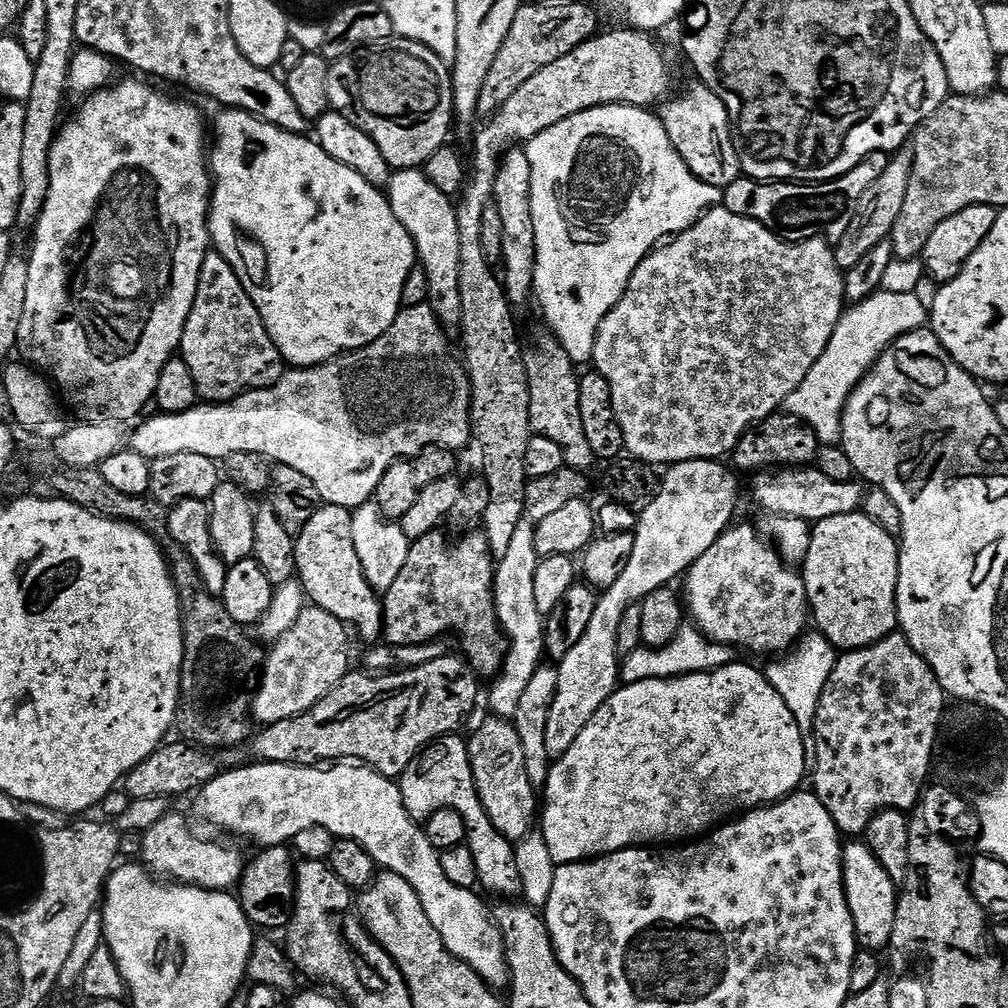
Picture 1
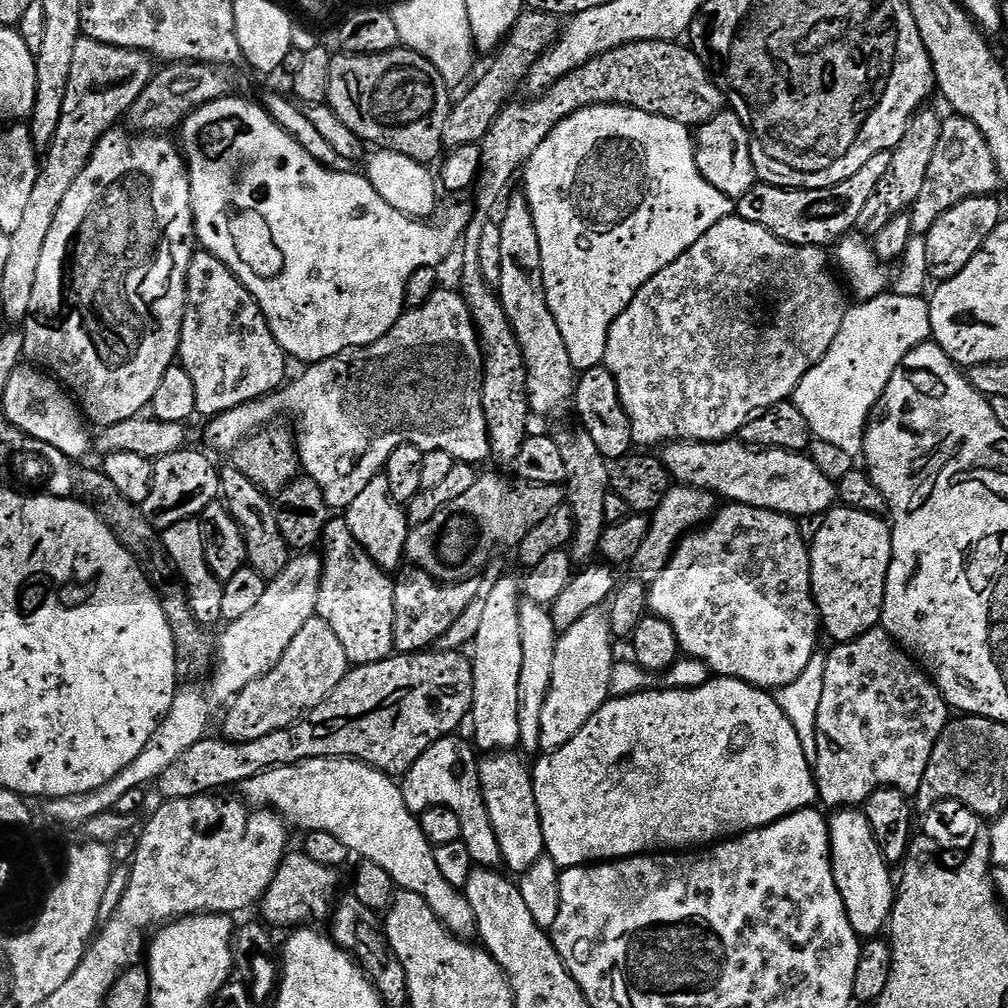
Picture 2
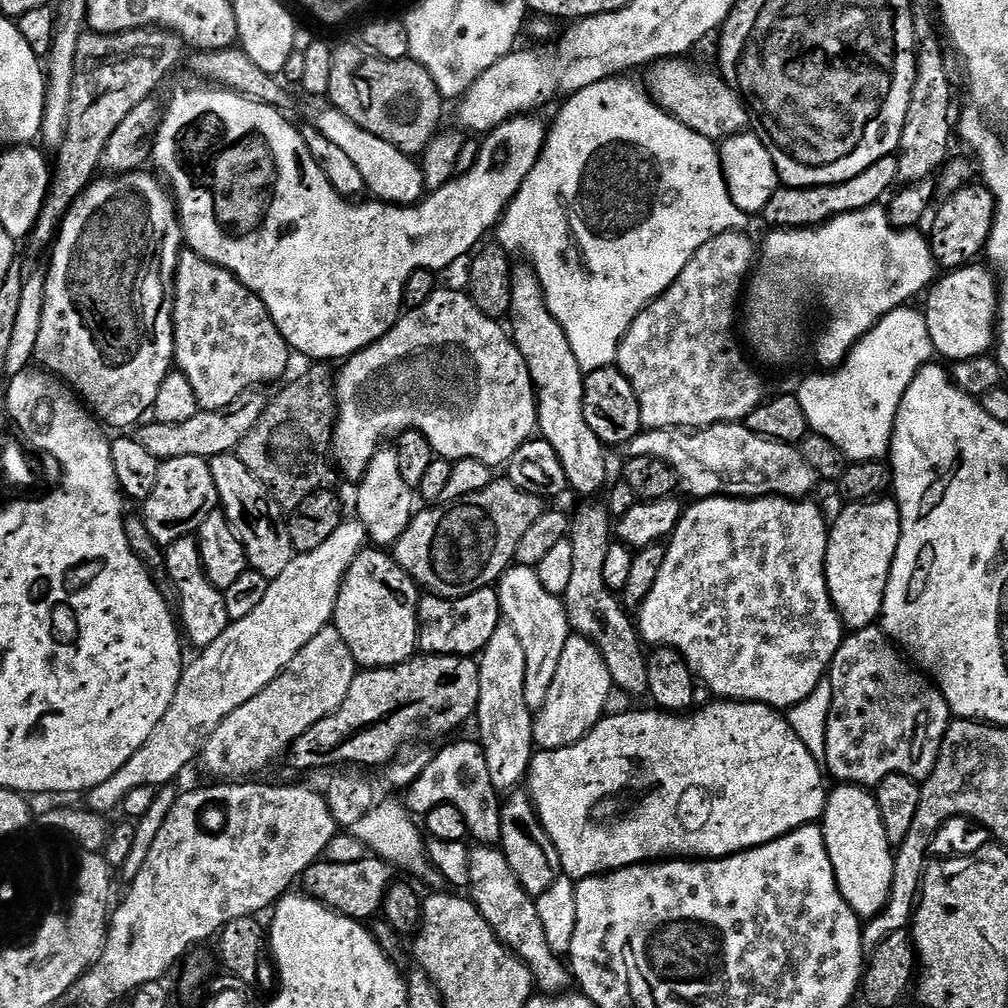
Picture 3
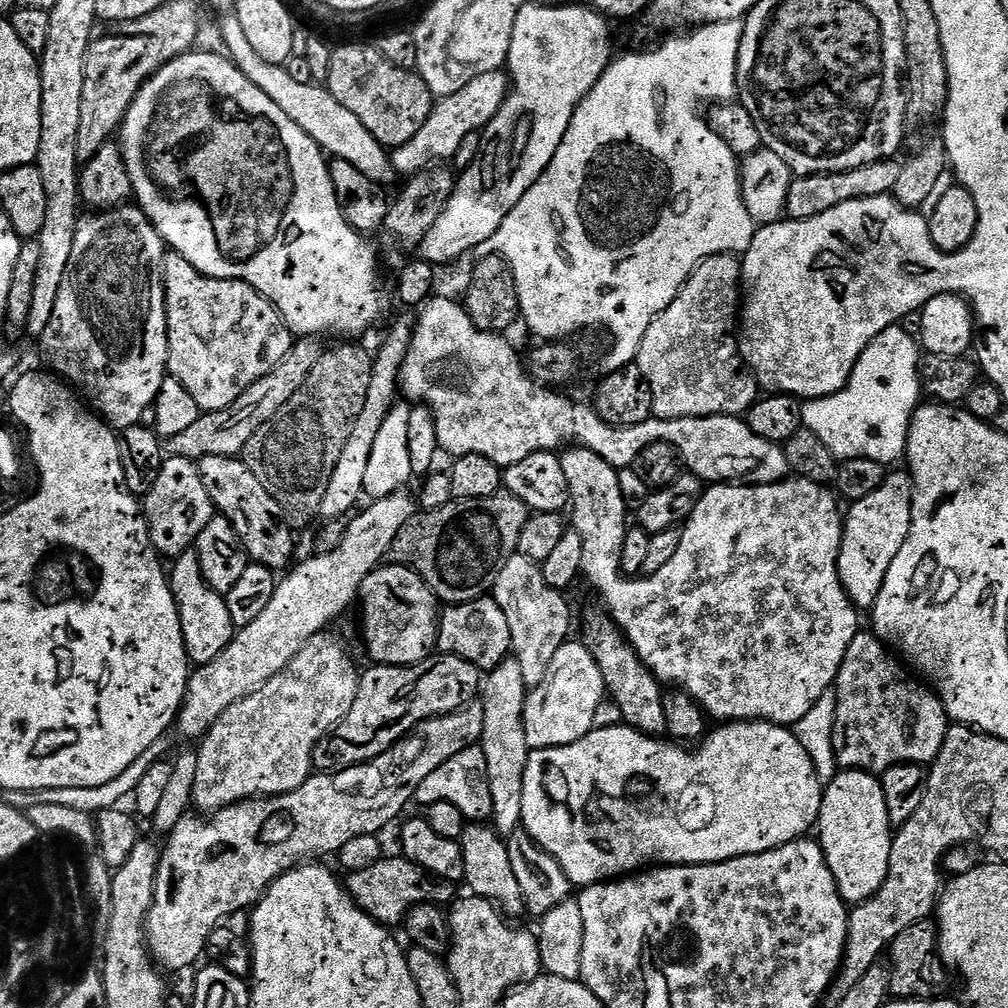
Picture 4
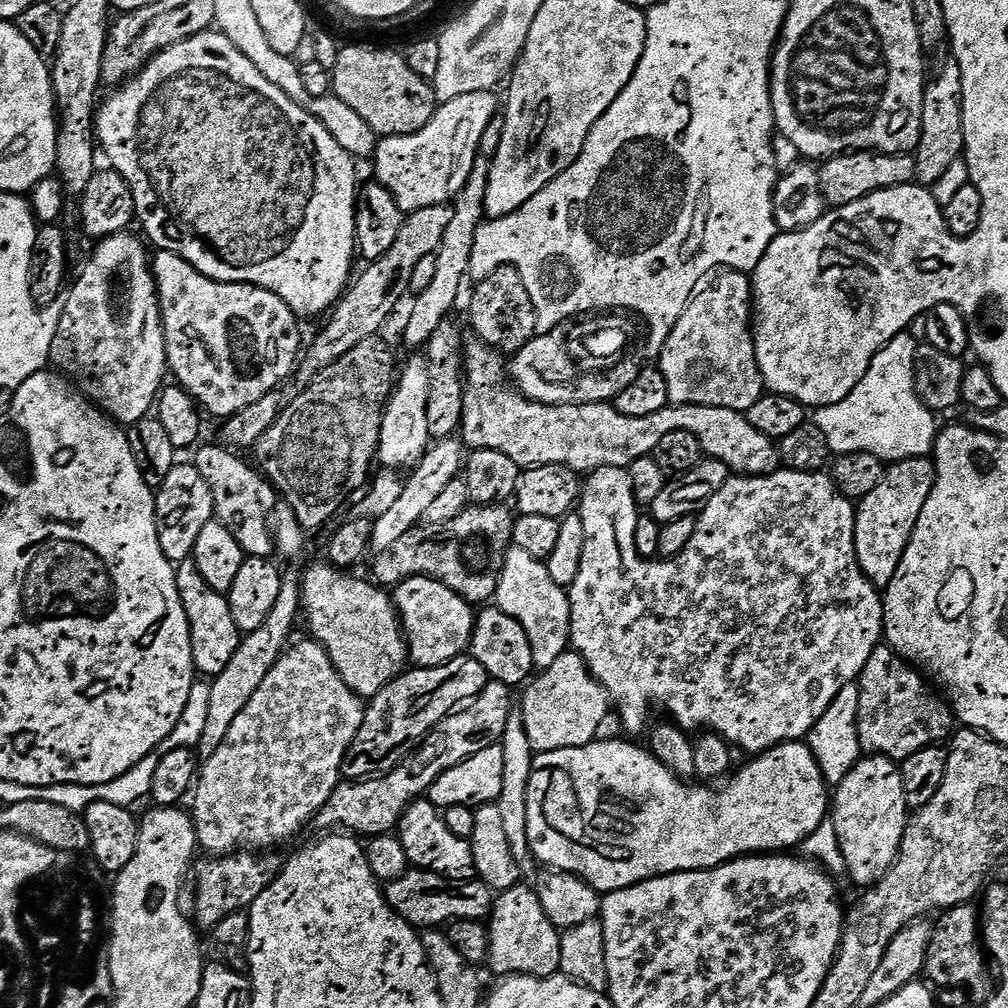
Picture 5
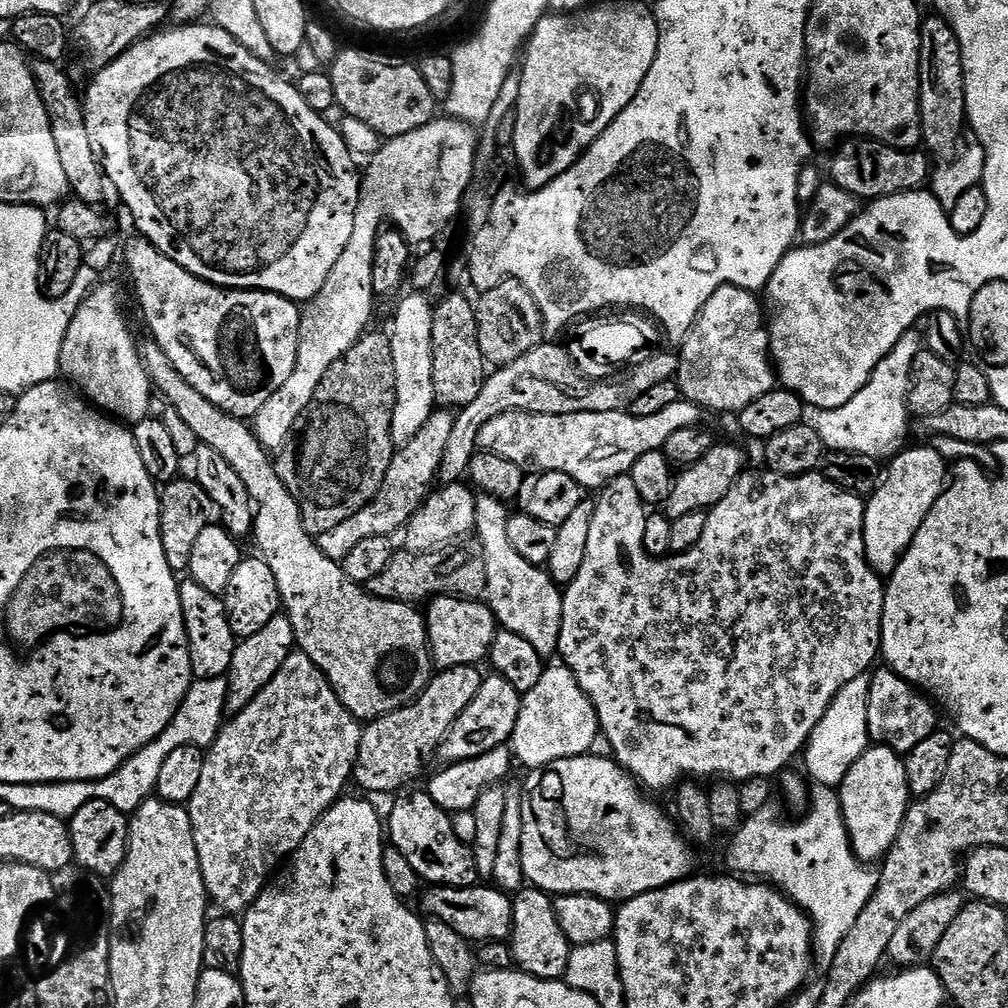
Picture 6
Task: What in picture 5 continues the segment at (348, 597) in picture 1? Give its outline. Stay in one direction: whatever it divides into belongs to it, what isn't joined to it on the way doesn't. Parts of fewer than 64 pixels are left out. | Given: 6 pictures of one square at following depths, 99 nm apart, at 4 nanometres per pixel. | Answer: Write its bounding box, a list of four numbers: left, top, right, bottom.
[394,576,476,667]

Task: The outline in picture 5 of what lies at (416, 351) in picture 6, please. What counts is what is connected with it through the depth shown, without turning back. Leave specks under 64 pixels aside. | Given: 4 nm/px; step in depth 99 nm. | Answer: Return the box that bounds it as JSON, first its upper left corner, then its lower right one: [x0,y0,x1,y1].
[377,354,430,470]

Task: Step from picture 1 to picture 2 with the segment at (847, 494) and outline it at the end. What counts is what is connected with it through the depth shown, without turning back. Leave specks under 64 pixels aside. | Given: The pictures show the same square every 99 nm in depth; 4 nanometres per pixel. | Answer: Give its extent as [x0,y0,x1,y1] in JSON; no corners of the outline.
[662,438,838,518]

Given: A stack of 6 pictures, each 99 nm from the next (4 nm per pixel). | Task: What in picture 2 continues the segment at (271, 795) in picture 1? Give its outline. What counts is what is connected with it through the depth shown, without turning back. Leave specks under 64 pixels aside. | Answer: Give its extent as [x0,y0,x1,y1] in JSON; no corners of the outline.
[242,756,476,938]

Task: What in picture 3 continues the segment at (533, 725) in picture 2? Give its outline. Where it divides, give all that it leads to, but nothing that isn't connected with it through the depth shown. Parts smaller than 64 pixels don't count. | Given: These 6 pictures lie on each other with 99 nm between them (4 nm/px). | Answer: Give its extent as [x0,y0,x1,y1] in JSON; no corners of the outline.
[498,566,570,710]

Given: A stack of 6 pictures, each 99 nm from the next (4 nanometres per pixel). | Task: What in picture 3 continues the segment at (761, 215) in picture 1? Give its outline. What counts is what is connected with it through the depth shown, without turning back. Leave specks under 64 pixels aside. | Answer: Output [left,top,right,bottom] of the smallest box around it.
[762,155,897,229]

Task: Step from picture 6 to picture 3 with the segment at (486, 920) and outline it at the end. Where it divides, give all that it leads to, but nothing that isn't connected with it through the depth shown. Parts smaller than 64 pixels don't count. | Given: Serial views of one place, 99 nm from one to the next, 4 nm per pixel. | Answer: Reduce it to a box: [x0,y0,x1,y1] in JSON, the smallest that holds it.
[302,856,394,922]

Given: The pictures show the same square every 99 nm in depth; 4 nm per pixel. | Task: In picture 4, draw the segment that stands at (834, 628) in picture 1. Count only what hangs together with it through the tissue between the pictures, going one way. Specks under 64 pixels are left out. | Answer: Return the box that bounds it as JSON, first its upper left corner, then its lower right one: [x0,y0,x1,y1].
[840,471,913,610]

